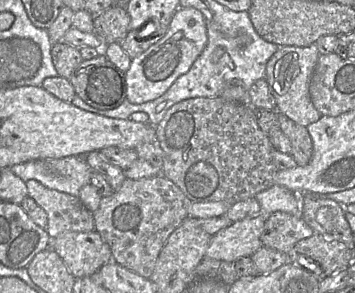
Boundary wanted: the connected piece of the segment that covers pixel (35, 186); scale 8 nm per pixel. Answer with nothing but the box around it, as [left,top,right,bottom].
[26,180,95,239]

